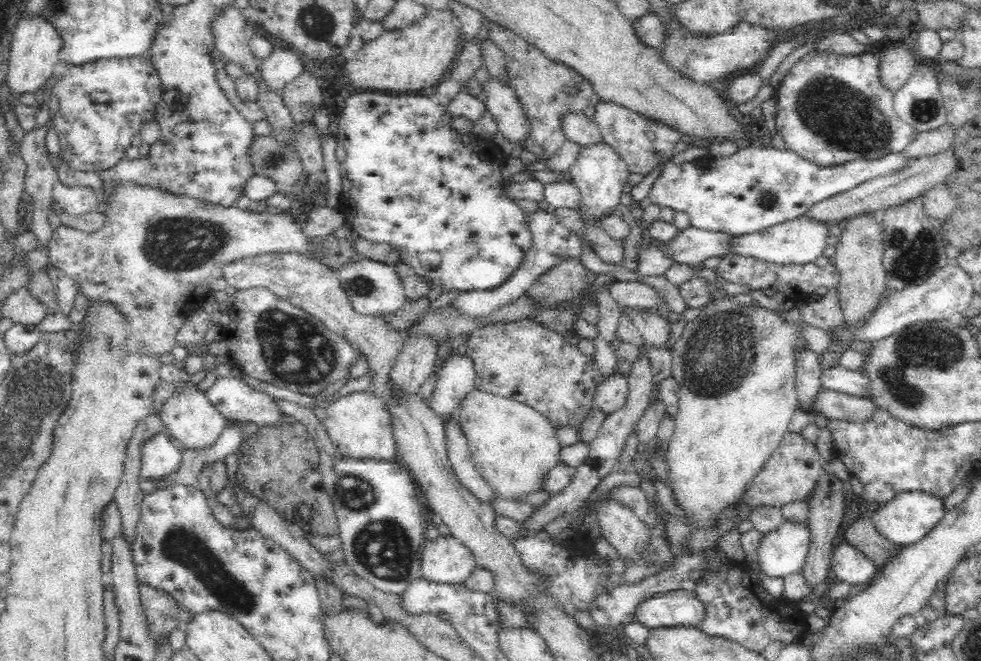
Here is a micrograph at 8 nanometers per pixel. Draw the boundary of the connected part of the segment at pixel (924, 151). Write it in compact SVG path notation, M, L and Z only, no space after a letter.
M946 123L940 128L918 133L903 153L909 158L917 159L922 156L932 156L953 148L958 128Z

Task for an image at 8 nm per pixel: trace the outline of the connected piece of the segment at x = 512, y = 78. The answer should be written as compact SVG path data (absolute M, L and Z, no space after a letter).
M488 21L486 30L488 39L504 53L509 84L515 90L526 117L532 123L524 148L533 152L539 160L548 159L566 142L560 129L563 115L574 111L592 119L595 106L601 99L584 77L570 67L548 59L538 47L526 42L514 31L494 21Z

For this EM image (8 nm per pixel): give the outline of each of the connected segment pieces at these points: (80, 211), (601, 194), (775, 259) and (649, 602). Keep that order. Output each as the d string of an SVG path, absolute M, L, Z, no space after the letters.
M60 181L53 186L53 200L67 215L85 215L98 207L98 198L91 187L66 187Z
M600 141L580 147L578 158L569 173L570 180L581 192L581 203L578 209L581 210L583 222L586 222L590 218L607 217L613 208L620 205L623 186L631 172L618 151L604 141Z
M798 217L760 232L736 236L730 242L730 252L734 255L754 257L774 264L806 264L822 256L828 238L828 223L806 217Z
M674 590L644 599L632 614L634 621L653 629L656 627L696 627L704 620L704 603L692 590Z

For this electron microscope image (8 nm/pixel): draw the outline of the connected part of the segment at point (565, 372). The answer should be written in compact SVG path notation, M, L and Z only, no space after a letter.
M533 319L516 322L498 322L490 326L482 326L472 331L468 338L466 354L474 361L476 378L474 387L479 392L506 397L532 407L545 416L555 429L572 427L579 429L584 419L592 412L596 396L596 388L606 382L608 377L600 375L593 356L586 356L567 342L564 334L550 330L546 325Z

